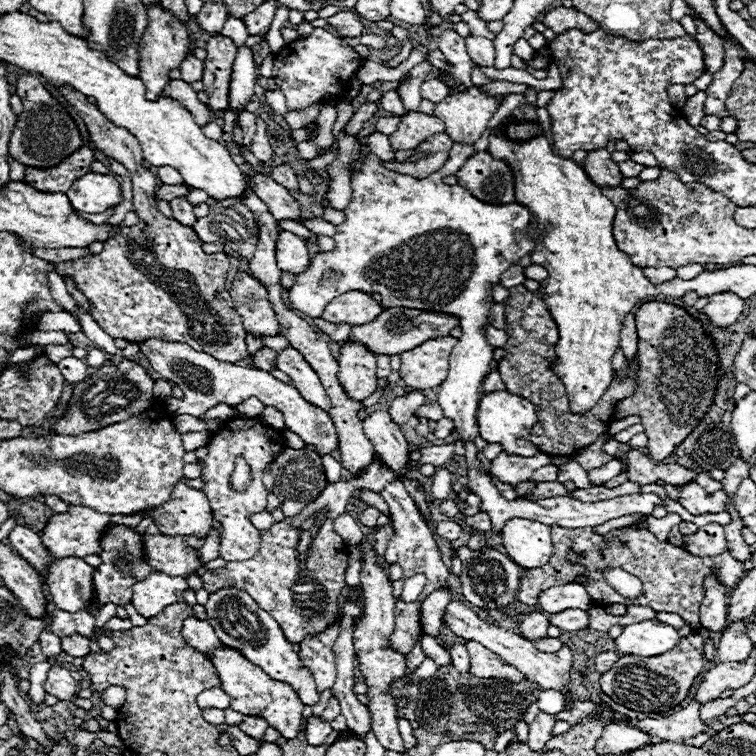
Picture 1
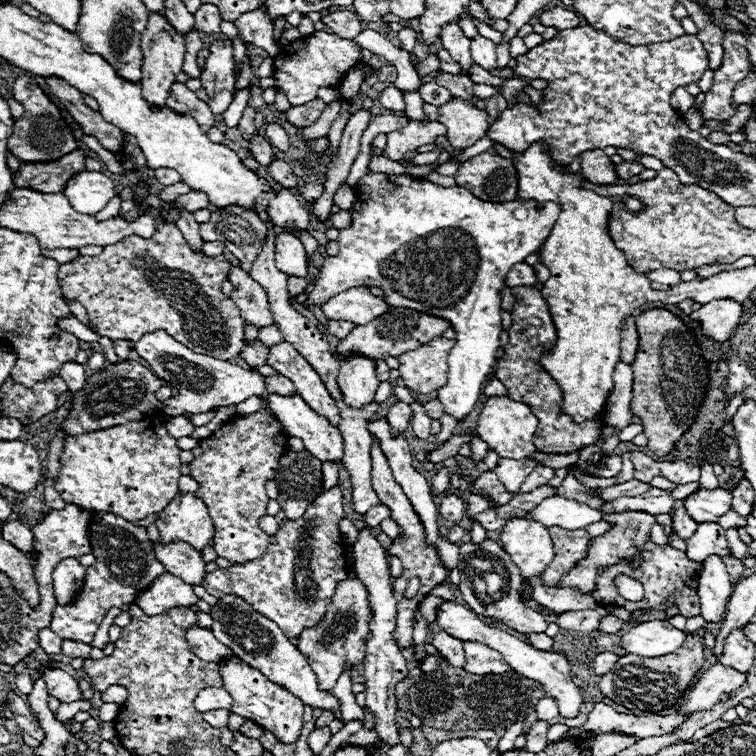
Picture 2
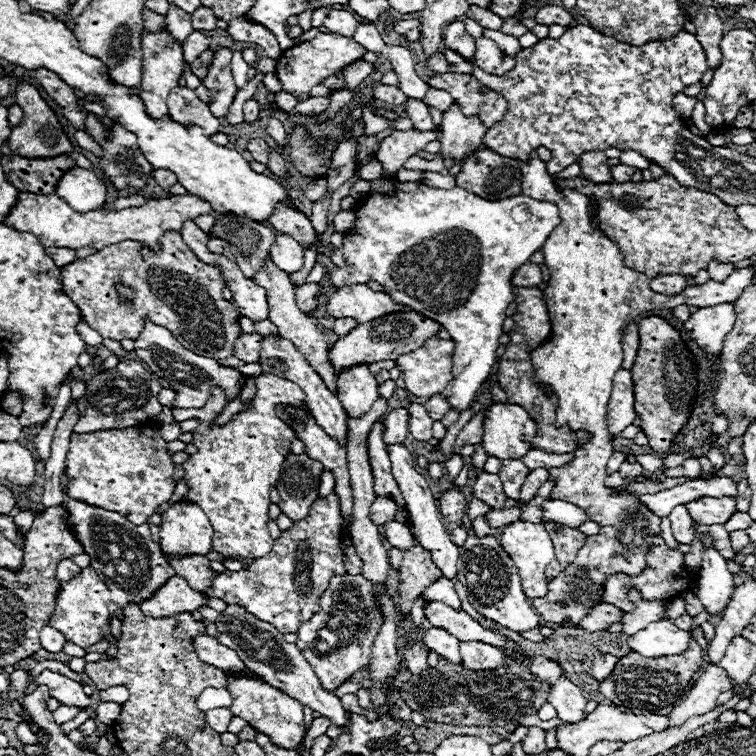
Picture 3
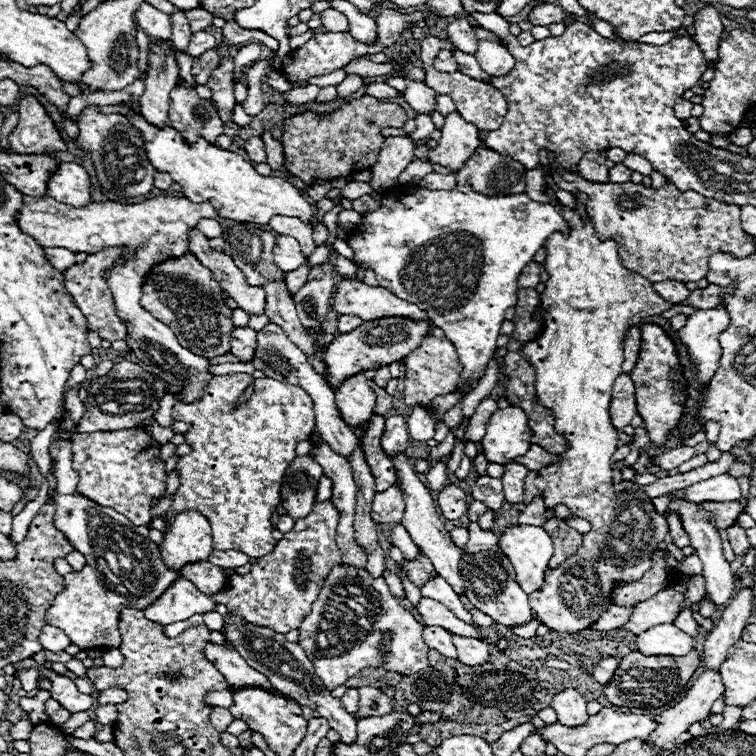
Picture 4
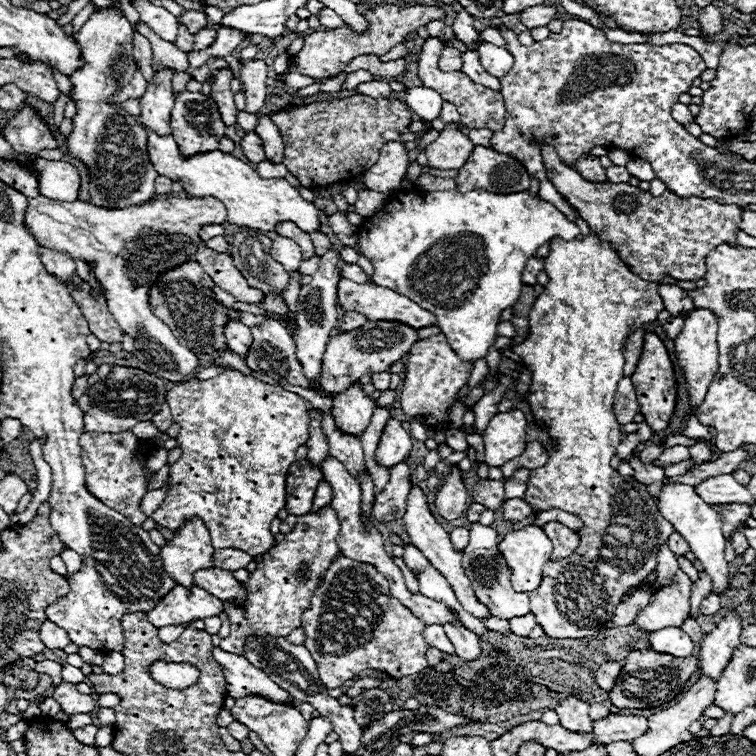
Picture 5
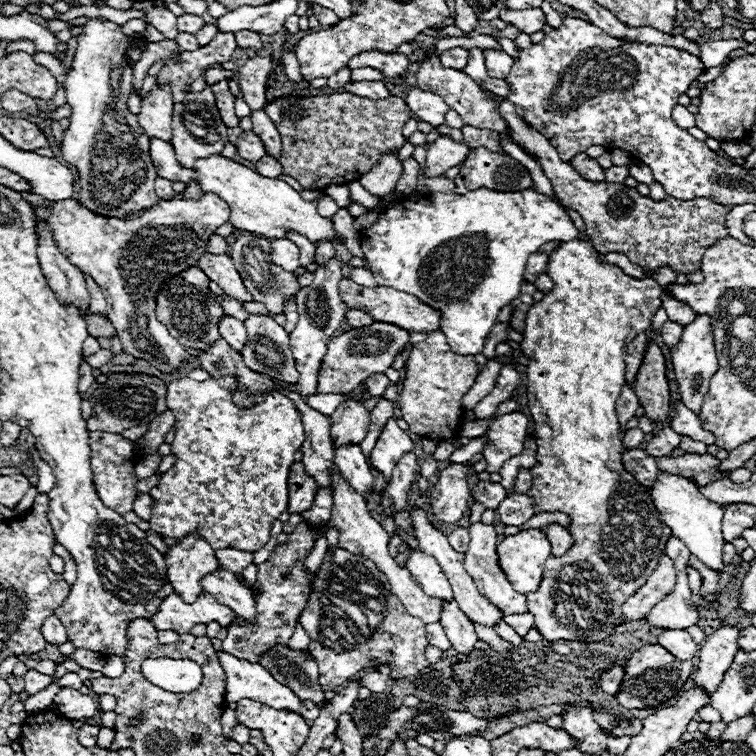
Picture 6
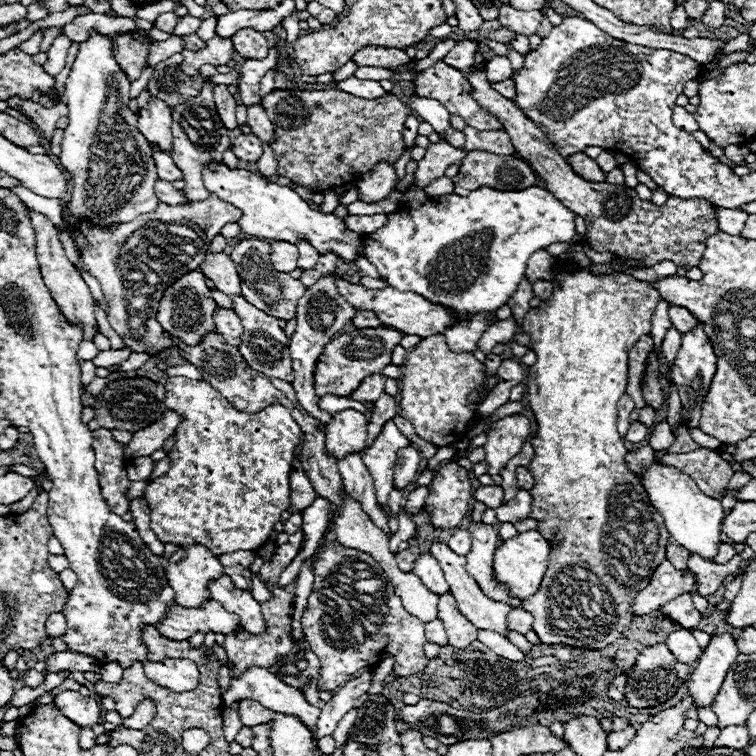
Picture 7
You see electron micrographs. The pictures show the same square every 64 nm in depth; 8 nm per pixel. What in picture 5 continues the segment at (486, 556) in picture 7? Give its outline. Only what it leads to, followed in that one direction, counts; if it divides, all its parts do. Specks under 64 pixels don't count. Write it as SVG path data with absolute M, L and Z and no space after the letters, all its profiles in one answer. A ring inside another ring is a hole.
M478 522L470 524L468 530L470 530L470 542L462 554L462 568L466 570L466 576L470 578L470 582L474 586L474 594L478 596L478 602L488 606L490 614L496 618L502 618L502 620L512 620L512 618L530 614L528 594L516 592L510 582L512 570L498 550L498 542L500 542L498 532L490 526L482 526Z

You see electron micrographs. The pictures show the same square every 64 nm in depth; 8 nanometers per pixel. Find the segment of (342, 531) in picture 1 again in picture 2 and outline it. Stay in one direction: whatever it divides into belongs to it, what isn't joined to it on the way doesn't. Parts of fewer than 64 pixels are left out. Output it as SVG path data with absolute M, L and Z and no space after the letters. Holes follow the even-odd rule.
M342 518L340 524L338 524L338 530L340 530L340 534L344 536L344 540L348 540L348 544L354 544L354 542L358 540L358 528L354 526L352 520Z

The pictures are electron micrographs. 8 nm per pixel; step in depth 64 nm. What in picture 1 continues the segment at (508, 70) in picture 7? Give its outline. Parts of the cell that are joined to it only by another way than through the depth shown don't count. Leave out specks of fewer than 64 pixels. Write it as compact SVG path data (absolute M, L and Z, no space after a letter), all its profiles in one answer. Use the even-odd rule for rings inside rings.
M466 36L466 50L470 52L470 58L478 66L492 66L494 64L494 44L492 40L484 36Z

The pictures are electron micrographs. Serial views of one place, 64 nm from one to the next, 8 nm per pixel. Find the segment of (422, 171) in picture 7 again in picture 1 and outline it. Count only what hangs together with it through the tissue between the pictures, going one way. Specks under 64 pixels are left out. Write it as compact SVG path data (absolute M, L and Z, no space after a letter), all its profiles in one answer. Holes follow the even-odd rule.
M470 86L438 102L434 116L446 124L446 134L450 134L454 142L474 144L486 132L486 124L498 106L494 94L482 92L480 86Z

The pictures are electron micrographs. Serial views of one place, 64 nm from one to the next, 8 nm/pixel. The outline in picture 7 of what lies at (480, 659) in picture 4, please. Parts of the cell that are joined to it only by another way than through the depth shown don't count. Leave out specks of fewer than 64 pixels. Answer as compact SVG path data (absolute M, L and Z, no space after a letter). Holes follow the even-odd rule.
M452 594L440 596L440 602L438 602L438 618L442 620L442 624L446 628L448 642L454 648L464 650L464 648L468 648L476 640L476 628L472 626L470 620L466 620L460 614L460 610L458 610L456 600L454 600Z

